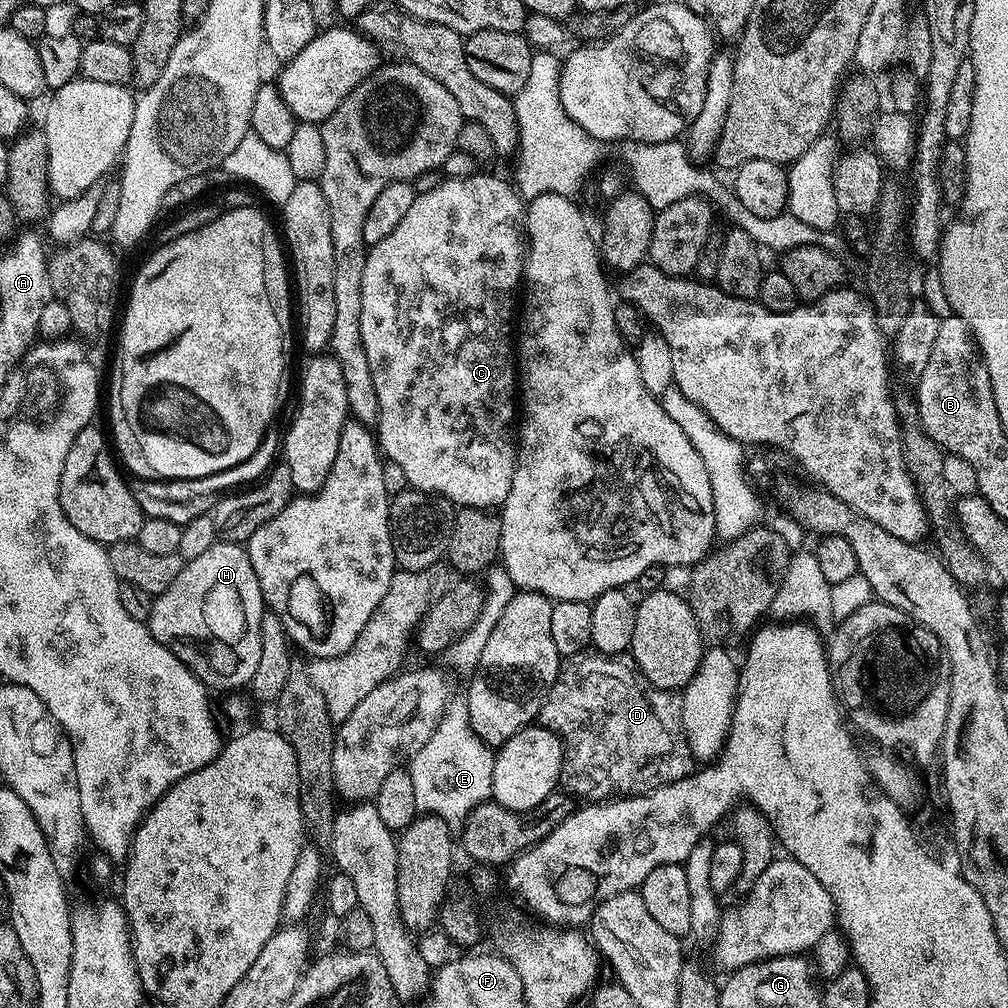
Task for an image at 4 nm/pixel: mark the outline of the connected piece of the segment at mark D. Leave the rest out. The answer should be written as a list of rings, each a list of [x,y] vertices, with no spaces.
[[[588,655],[573,656],[561,663],[560,673],[548,689],[538,717],[539,727],[555,732],[564,746],[560,784],[573,797],[581,796],[581,801],[607,802],[613,798],[642,796],[693,775],[694,759],[684,737],[681,697],[675,691],[642,683],[627,663],[619,664],[619,659]]]

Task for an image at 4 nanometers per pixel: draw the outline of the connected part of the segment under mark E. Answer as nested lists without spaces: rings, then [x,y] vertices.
[[[453,699],[434,734],[430,734],[430,742],[410,761],[417,813],[440,816],[449,828],[459,829],[468,815],[491,797],[495,761],[495,751],[484,744],[470,726],[467,703]]]

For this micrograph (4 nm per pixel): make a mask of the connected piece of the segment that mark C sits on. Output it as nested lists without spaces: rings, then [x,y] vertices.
[[[477,174],[470,178],[441,179],[440,185],[427,194],[416,196],[408,213],[398,222],[398,226],[382,242],[371,245],[366,258],[366,270],[362,270],[362,346],[366,346],[366,359],[370,362],[370,374],[374,377],[374,391],[378,393],[378,410],[380,423],[378,425],[378,447],[391,463],[397,464],[406,474],[408,488],[417,492],[430,492],[433,496],[445,496],[451,504],[460,508],[481,508],[496,510],[503,505],[510,494],[510,486],[516,469],[517,441],[514,439],[514,425],[518,420],[518,361],[514,355],[514,313],[518,308],[518,293],[522,288],[524,278],[524,261],[526,259],[526,204],[519,192],[511,183],[508,184],[500,176],[483,176]]]

